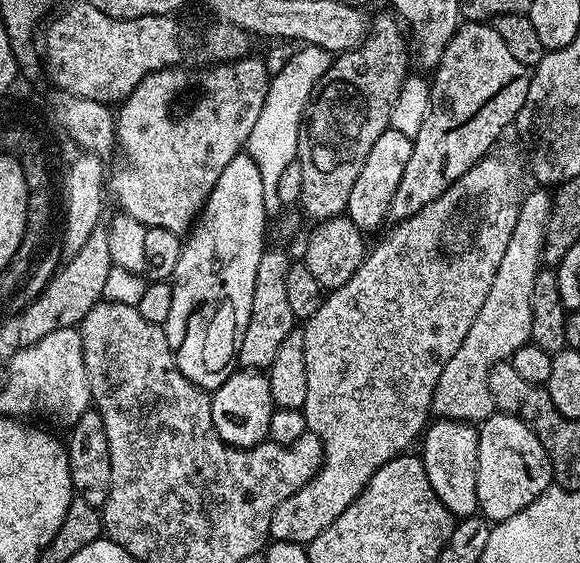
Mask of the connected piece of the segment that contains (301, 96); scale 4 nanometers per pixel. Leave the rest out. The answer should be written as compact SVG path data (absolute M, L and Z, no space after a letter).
M302 45L289 59L286 57L282 61L280 68L269 79L263 112L259 112L259 120L255 120L255 128L251 128L247 143L247 153L255 160L259 176L263 176L263 196L266 200L276 199L280 173L287 168L287 164L298 161L297 145L301 119L305 117L305 105L313 97L317 81L329 70L333 60L334 55L330 51L318 46Z

